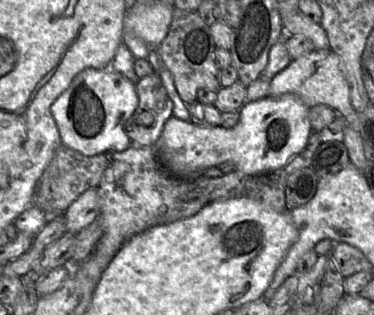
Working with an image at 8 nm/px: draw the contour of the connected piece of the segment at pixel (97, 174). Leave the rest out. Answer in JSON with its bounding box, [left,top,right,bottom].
[28,144,110,224]

